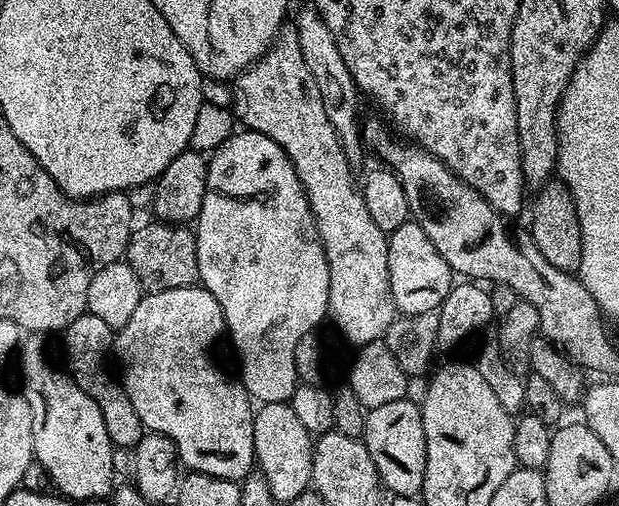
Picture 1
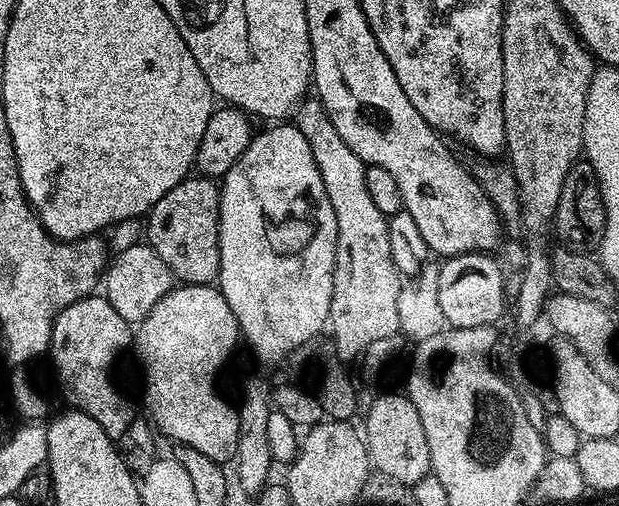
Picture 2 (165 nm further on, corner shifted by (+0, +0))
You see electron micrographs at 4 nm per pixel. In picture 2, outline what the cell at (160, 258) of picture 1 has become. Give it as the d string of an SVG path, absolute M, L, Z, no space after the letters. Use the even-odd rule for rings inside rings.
M192 174L187 180L180 180L174 190L158 198L156 205L146 213L147 220L146 243L170 266L173 277L181 285L215 285L219 281L220 185L215 179Z

